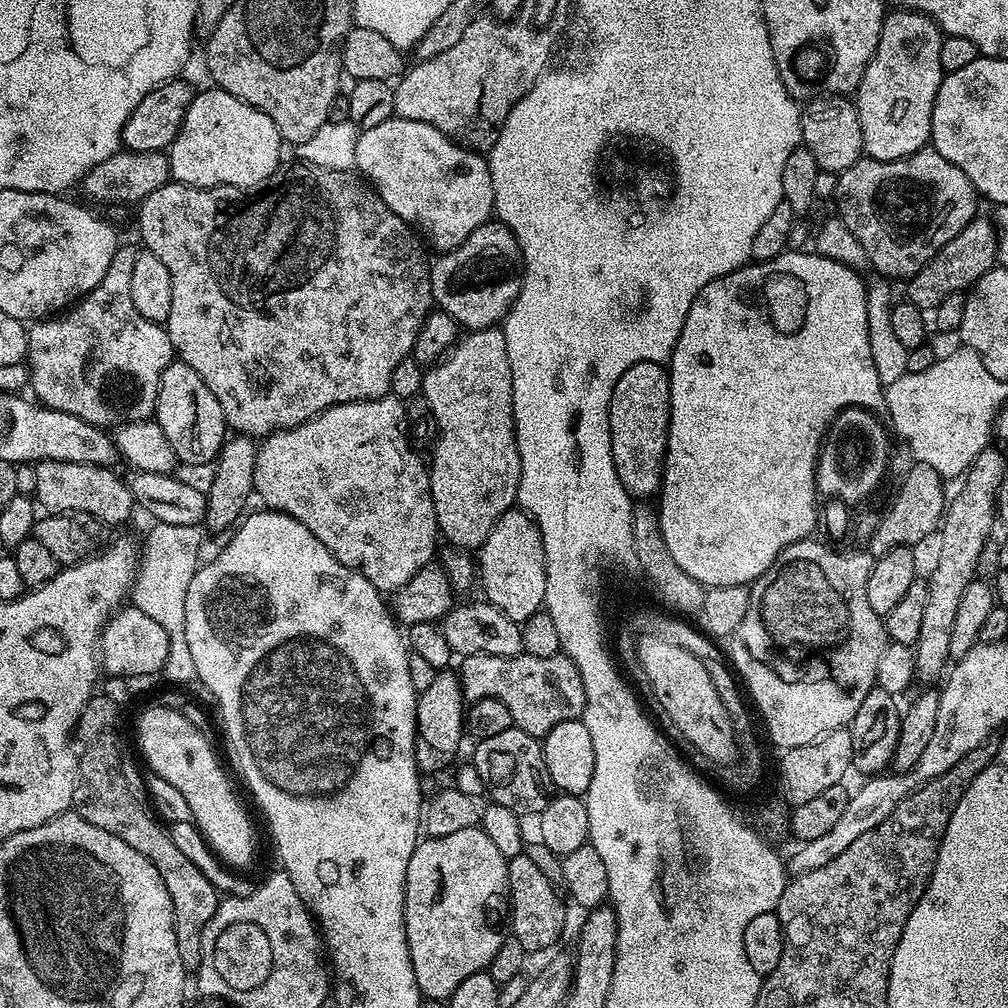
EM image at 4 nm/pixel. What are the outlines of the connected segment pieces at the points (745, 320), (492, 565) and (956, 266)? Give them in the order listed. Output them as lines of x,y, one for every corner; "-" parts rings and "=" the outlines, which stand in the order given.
785,250
781,256
775,256
772,260
749,262
743,268
734,270
725,276
714,278
714,282
702,286
702,290
698,290
698,298
694,298
694,306
690,306
690,314
686,314
686,322
682,326
682,334
678,334
676,345
672,351
670,371
668,374
668,381
670,382
668,445
666,446
666,454
664,455
664,475
661,479
658,493
658,501
660,500
660,504
658,503
660,529
662,530
662,538
666,538
666,547
668,547
670,554
674,557
674,562
678,562
678,566
682,566
682,570
686,570
686,574
690,574
690,578
694,578
698,583
704,585
705,588
713,588
714,586
738,586
739,584
745,586
751,585
758,577
766,574
766,570
774,563
780,551
786,546
790,546
799,540
809,539
815,533
812,531
818,528
818,493
815,486
816,460
819,458
820,446
824,441
825,432
827,432
832,419
843,411
844,408
864,408
879,418
887,417
888,414
888,407
884,401
884,390
886,386
878,378
878,370
874,370
874,357
870,354
870,334
868,333
868,315
866,314
866,306
868,305
868,284
866,280
860,277
863,275
857,269
846,266
834,258
821,256
815,250
809,250
809,252
792,251
=
509,510
494,522
494,530
478,550
478,580
484,583
487,603
493,604
506,618
522,622
544,607
546,594
546,558
542,534
535,520
523,510
=
974,219
961,232
954,234
954,238
950,238
950,242
946,242
946,246
942,246
942,250
938,250
938,254
934,254
934,258
930,258
930,262
926,262
926,266
922,266
922,270
907,281
907,303
921,310
935,310
942,298
955,292
967,293
972,284
982,278
982,274
993,268
997,260
998,229
995,223
991,219

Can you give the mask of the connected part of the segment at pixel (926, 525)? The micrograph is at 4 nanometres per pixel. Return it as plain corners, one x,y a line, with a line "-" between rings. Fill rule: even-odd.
913,463
910,474
906,474
906,482
902,482
902,486
891,497
892,505
889,506
888,513
877,522
876,529
866,544
867,551
877,557
895,548
917,546
931,532
933,535
939,529
946,511
944,484
945,477
940,476
938,470
925,464

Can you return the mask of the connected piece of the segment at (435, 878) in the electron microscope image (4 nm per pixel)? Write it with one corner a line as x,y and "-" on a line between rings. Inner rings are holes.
475,826
446,834
445,837
421,839
412,852
404,887
406,938
421,997
447,1001
454,990
462,986
465,978
470,978
470,974
485,971
506,938
509,912
508,860
498,846
486,838
483,828

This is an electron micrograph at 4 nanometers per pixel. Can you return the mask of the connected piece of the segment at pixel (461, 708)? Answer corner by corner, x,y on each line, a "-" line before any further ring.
437,671
433,684
416,697
416,749
414,758
421,773
440,772
453,767
452,759
460,748
460,739
466,736
466,701
455,671

